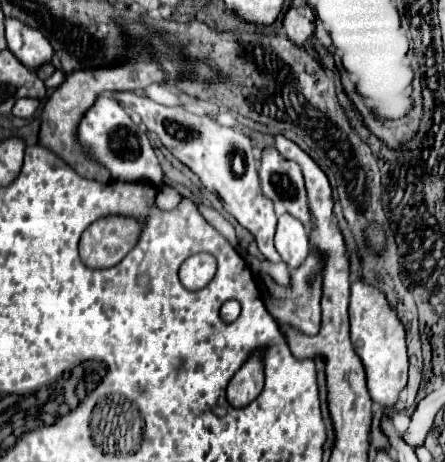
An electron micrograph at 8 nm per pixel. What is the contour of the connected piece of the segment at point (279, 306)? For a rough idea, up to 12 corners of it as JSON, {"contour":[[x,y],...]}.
{"contour":[[324,256],[290,274],[288,298],[265,295],[278,324],[312,336],[320,330]]}

